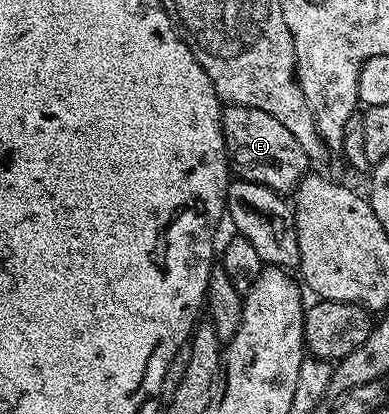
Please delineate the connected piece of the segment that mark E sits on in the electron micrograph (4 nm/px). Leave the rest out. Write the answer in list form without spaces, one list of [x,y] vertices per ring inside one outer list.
[[[223,106],[223,139],[227,145],[229,162],[240,170],[240,175],[254,180],[259,186],[267,186],[287,196],[294,191],[301,179],[309,173],[309,159],[305,148],[293,140],[293,132],[285,124],[273,120],[269,112],[261,112],[248,106]]]

